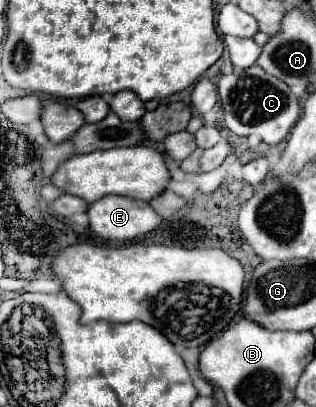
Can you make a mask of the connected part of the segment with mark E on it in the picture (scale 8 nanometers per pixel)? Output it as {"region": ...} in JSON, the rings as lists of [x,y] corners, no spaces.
{"region":[[[107,195],[91,203],[87,215],[89,229],[105,241],[137,239],[155,231],[163,221],[149,203],[117,195]]]}

